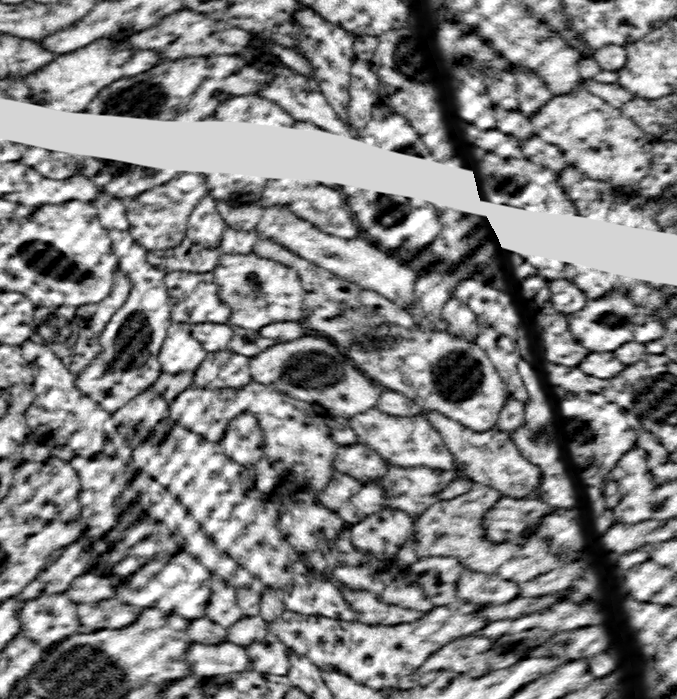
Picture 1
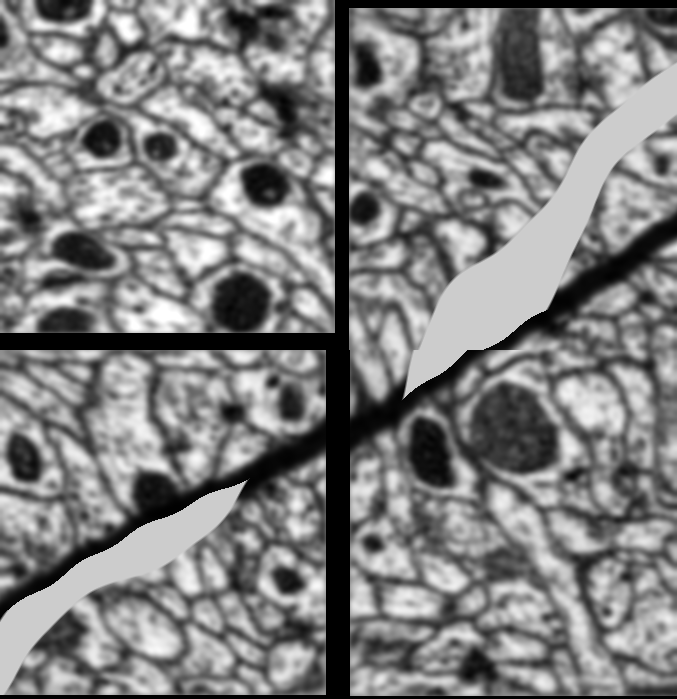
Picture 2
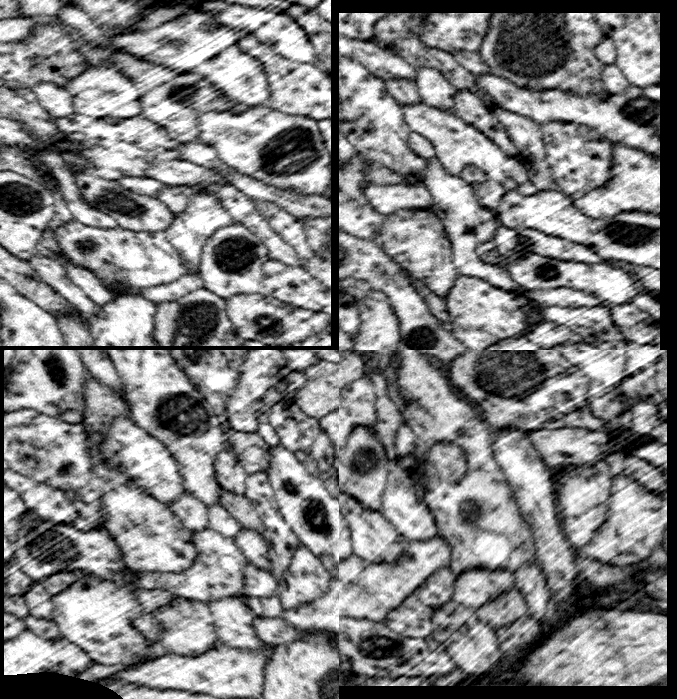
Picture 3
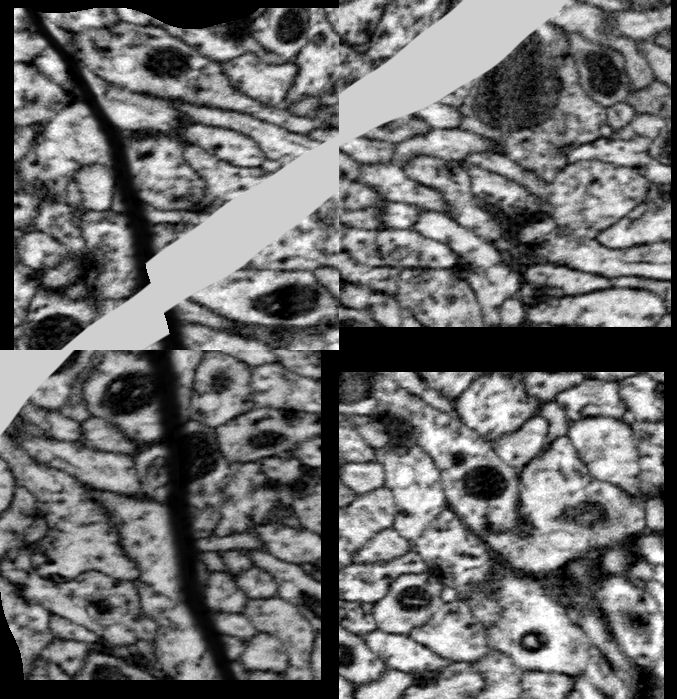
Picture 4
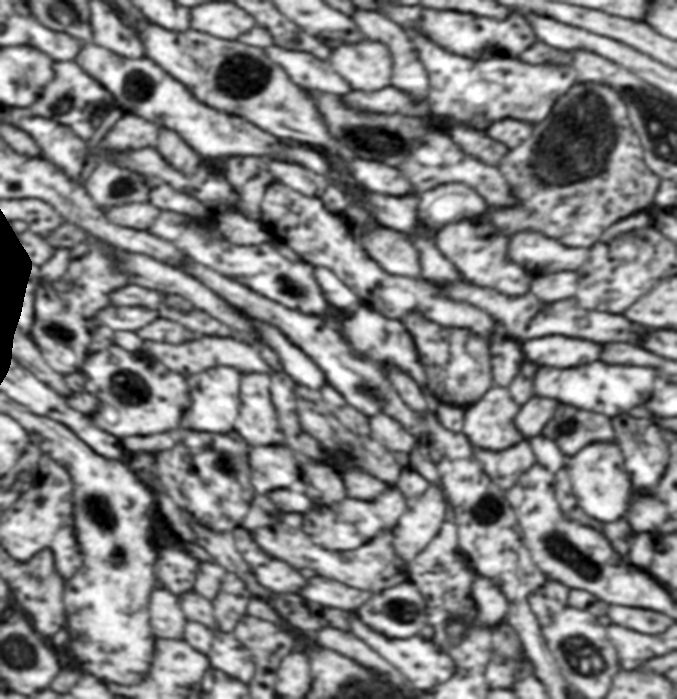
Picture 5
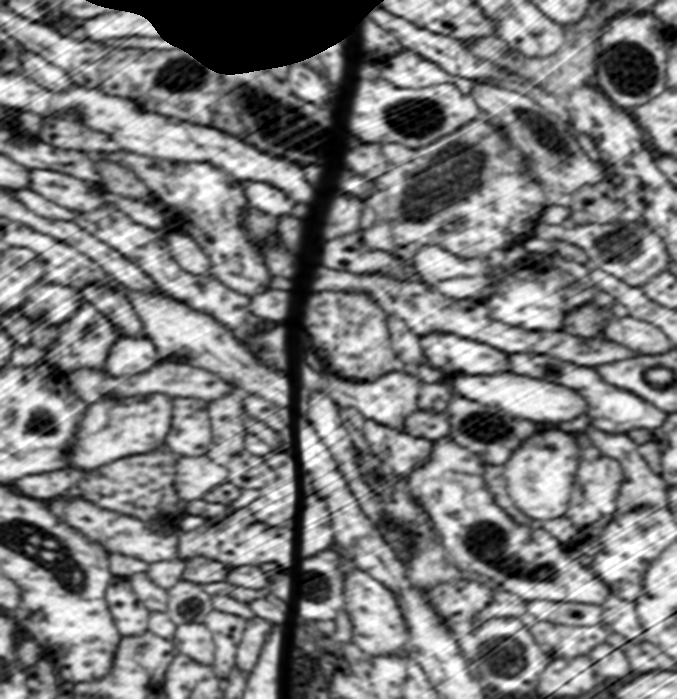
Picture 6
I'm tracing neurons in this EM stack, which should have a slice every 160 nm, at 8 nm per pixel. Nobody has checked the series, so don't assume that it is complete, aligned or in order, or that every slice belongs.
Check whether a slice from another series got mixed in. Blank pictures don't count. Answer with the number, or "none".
none

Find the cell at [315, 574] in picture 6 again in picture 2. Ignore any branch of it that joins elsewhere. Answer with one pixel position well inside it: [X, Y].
[375, 545]

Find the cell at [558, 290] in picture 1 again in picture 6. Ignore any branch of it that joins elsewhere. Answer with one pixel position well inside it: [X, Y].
[451, 354]

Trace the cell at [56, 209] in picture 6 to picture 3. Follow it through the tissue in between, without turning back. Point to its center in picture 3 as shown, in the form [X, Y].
[103, 95]

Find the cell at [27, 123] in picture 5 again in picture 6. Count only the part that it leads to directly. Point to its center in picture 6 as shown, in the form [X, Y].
[9, 174]

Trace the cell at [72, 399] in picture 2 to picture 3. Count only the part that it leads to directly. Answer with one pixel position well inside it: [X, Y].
[51, 270]

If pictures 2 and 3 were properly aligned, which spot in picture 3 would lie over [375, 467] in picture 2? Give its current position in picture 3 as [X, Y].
[367, 395]

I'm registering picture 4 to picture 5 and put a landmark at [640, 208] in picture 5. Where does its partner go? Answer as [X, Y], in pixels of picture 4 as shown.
[589, 148]

